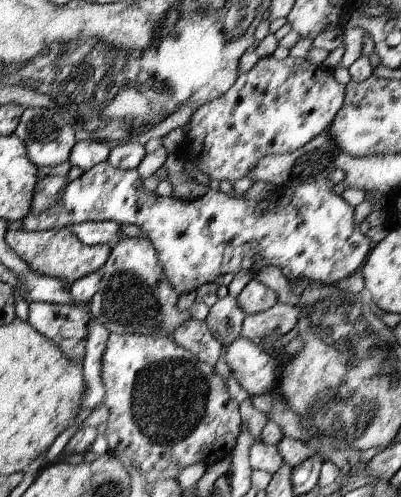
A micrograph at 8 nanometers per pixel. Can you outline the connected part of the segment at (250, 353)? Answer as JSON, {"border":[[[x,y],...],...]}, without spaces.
{"border":[[[241,334],[227,346],[225,362],[230,368],[230,374],[250,397],[277,390],[277,364],[261,344],[255,344]]]}

